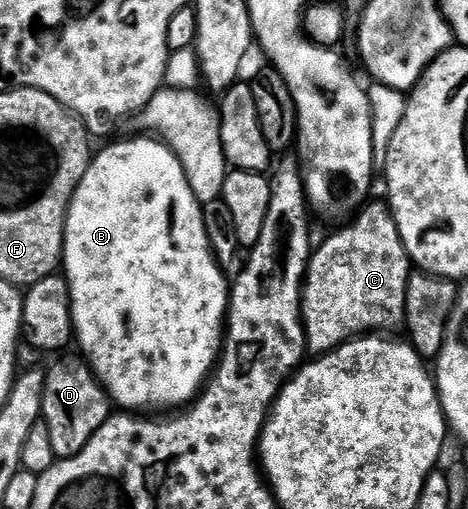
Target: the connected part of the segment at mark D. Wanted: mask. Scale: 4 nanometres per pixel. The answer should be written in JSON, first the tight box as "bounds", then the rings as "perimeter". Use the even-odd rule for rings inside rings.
{"bounds":[41,356,113,458],"perimeter":[[[67,356],[51,369],[47,368],[44,378],[41,420],[49,430],[51,445],[59,458],[76,456],[113,412],[112,401],[90,364],[86,359],[75,356]]]}

